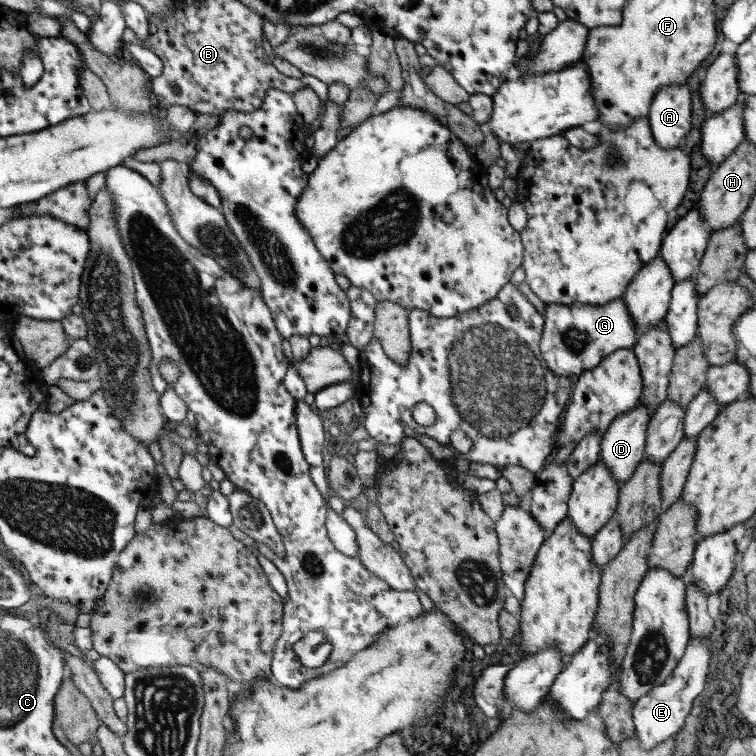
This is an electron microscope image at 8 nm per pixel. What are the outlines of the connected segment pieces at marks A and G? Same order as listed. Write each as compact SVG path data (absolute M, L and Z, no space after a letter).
M685 84L660 87L659 91L653 95L646 116L654 143L659 149L681 146L681 140L691 125L691 110L691 96L689 96L689 88Z
M621 298L603 305L545 304L544 307L544 325L538 347L545 368L557 376L569 376L574 380L583 371L595 368L613 351L629 349L635 338L634 322Z

